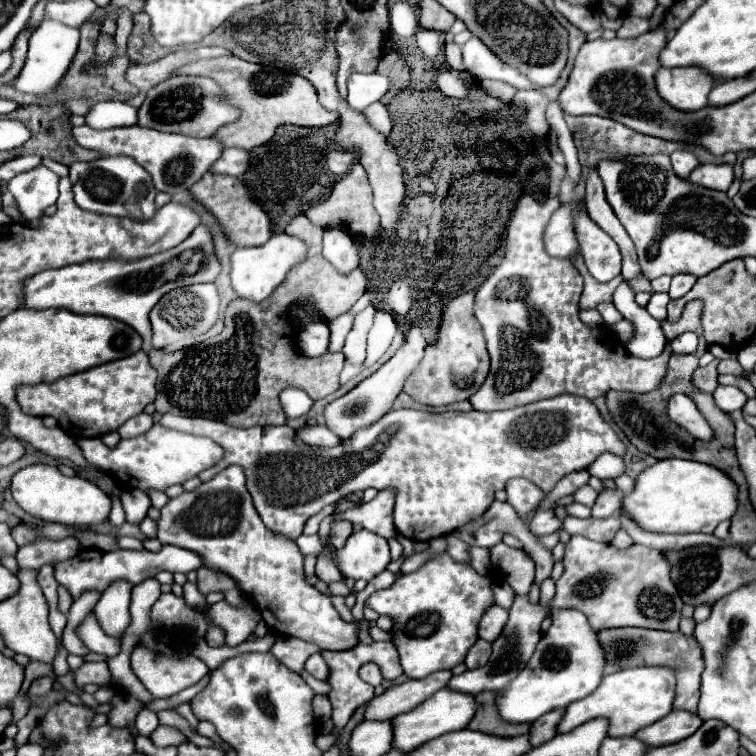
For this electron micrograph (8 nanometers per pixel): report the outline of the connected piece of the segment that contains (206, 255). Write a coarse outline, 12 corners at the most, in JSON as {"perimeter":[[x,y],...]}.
{"perimeter":[[208,226],[142,260],[44,270],[26,308],[126,322],[152,350],[150,310],[214,282]]}

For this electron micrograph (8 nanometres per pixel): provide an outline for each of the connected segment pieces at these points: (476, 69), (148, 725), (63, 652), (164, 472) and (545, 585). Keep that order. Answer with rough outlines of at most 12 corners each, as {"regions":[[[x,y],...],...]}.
{"regions":[[[482,40],[462,46],[466,70],[478,78],[502,80],[518,90],[540,90],[498,60]],[[144,708],[136,716],[138,734],[150,736],[158,728],[156,712]],[[61,644],[52,664],[57,678],[70,670],[68,652]],[[160,424],[108,448],[77,445],[126,488],[166,490],[214,466],[222,448]],[[551,577],[540,585],[540,602],[546,604],[555,594]]]}

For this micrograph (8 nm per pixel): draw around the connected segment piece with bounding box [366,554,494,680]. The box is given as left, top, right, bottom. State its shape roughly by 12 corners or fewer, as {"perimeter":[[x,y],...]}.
{"perimeter":[[448,554],[374,592],[404,674],[464,662],[494,602]]}

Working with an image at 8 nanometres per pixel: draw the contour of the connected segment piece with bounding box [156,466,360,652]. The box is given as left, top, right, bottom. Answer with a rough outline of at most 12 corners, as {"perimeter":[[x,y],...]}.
{"perimeter":[[228,466],[160,510],[156,538],[232,576],[278,634],[350,650]]}

